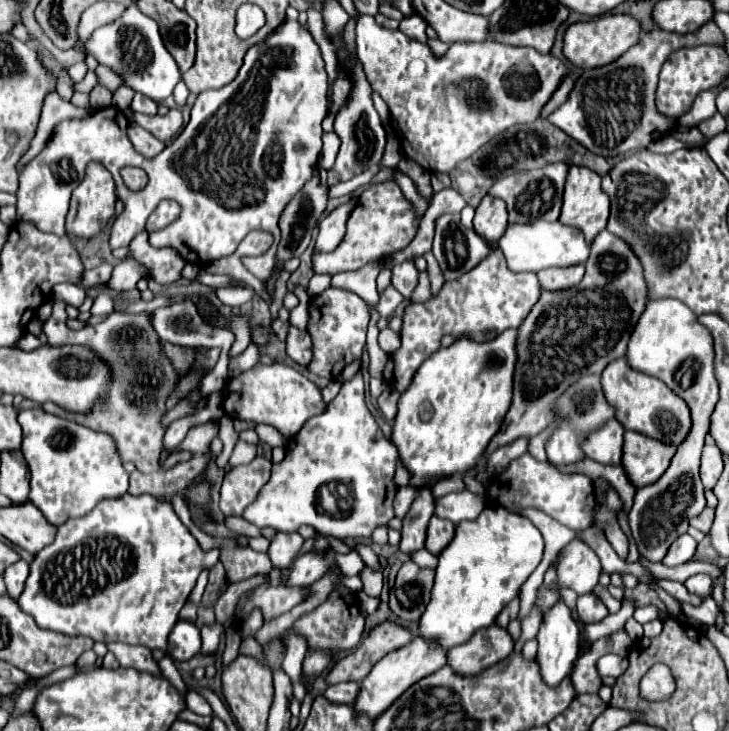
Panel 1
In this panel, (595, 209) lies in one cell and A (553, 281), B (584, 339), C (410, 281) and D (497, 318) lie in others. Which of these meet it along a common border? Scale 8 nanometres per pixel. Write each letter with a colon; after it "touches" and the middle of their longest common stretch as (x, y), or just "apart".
A: apart
B: touches (597, 235)
C: apart
D: apart

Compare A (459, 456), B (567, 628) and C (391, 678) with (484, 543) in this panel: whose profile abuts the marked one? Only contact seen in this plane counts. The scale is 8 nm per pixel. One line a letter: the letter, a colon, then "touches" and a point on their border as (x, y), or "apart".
A: apart
B: apart
C: touches (434, 641)

